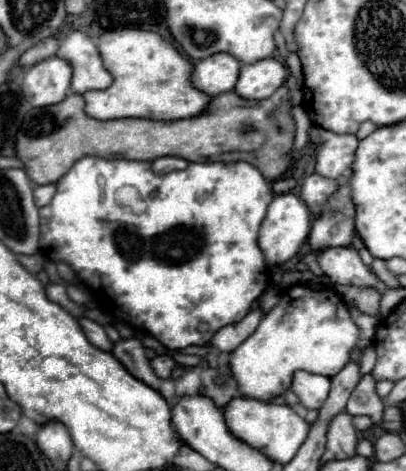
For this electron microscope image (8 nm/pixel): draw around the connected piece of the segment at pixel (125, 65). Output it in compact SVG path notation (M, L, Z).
M107 31L99 37L99 53L103 57L105 69L113 75L113 85L105 91L87 91L83 95L87 101L85 111L95 119L191 119L193 115L201 115L201 111L205 111L209 105L209 99L213 99L193 87L191 61L181 57L181 53L171 43L153 31Z

